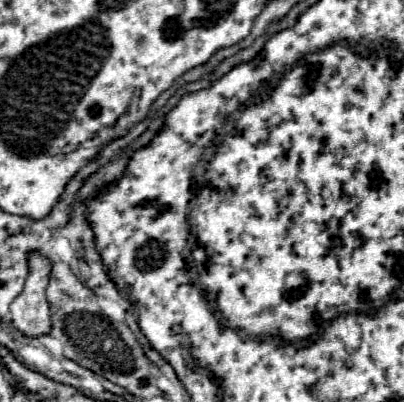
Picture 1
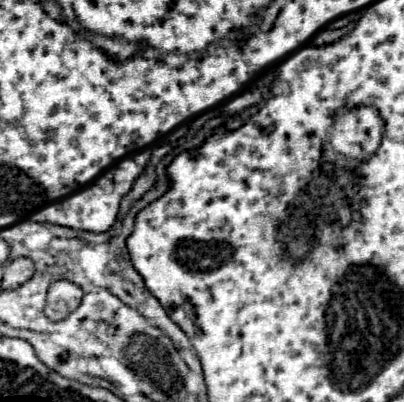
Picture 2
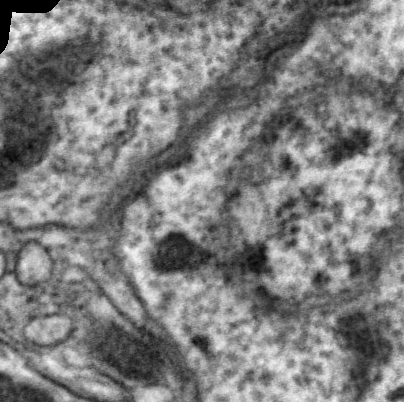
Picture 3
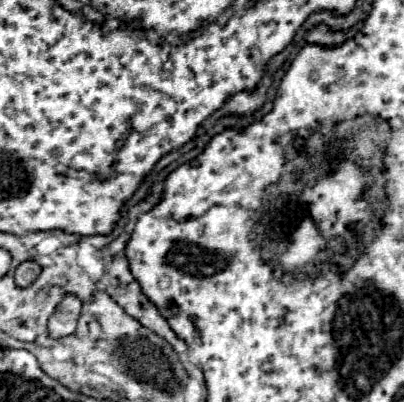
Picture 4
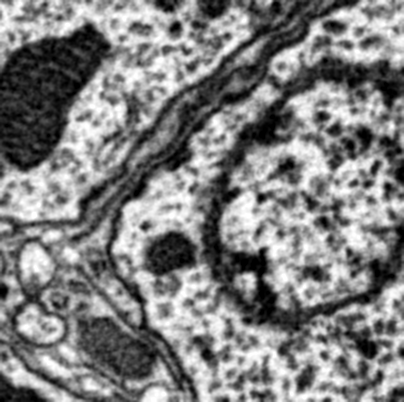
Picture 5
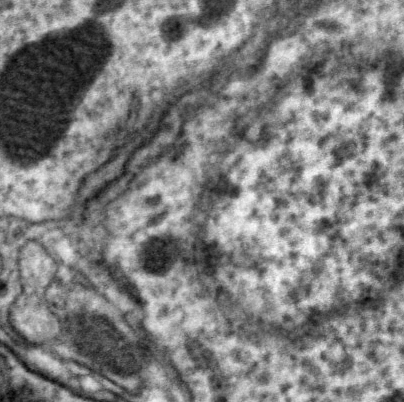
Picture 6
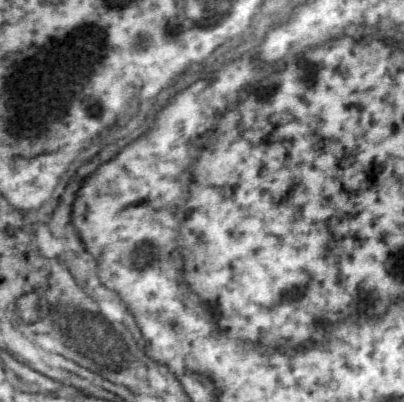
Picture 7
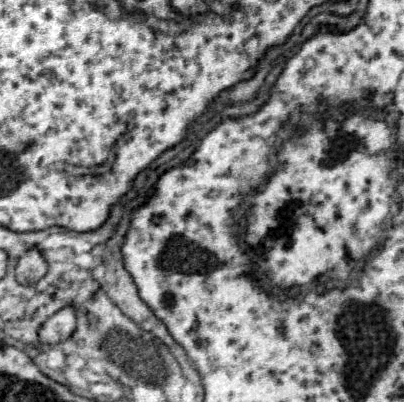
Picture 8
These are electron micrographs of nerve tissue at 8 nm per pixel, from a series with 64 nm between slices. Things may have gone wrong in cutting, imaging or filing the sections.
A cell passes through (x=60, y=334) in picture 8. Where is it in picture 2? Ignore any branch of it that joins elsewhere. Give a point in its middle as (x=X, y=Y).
(x=63, y=297)

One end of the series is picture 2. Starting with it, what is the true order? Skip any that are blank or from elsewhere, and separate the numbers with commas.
2, 4, 8, 3, 5, 6, 1, 7

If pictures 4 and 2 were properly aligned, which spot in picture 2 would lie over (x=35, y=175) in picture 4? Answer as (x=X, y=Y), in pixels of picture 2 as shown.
(x=41, y=188)

